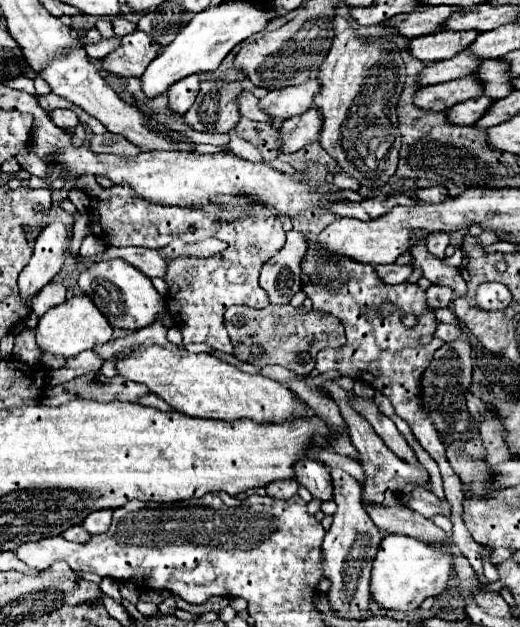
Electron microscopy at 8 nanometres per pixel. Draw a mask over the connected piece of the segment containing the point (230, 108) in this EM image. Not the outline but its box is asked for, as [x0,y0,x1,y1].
[185,80,241,132]

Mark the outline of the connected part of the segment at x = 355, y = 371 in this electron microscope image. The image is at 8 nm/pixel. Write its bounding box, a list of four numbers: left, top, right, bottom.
[301,242,487,584]

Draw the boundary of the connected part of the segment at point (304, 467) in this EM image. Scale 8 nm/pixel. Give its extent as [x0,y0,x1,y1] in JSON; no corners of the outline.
[293,458,333,502]

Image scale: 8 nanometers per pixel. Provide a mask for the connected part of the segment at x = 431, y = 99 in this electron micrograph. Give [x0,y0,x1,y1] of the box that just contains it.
[415,74,483,110]

